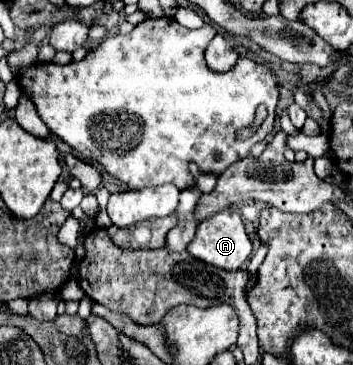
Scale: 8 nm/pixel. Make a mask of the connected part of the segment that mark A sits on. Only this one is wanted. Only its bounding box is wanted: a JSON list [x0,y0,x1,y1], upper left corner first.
[187,209,253,271]

